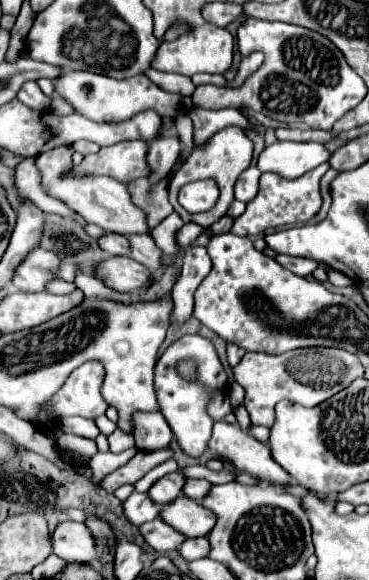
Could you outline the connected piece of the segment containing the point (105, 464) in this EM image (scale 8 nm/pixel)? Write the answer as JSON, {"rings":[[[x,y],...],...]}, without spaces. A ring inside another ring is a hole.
{"rings":[[[129,448],[121,453],[115,454],[113,452],[97,452],[93,458],[91,458],[91,472],[93,472],[93,482],[99,484],[103,480],[103,476],[107,472],[113,472],[115,468],[119,468],[124,463],[127,463],[135,454],[137,453],[137,448]]]}

